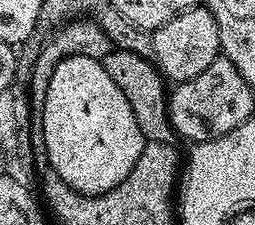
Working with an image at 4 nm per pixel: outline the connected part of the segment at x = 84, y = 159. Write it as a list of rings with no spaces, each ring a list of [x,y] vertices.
[[[66,57],[57,63],[45,93],[41,140],[48,153],[49,169],[85,196],[117,187],[133,170],[145,144],[129,100],[109,79],[102,61],[91,57]]]

